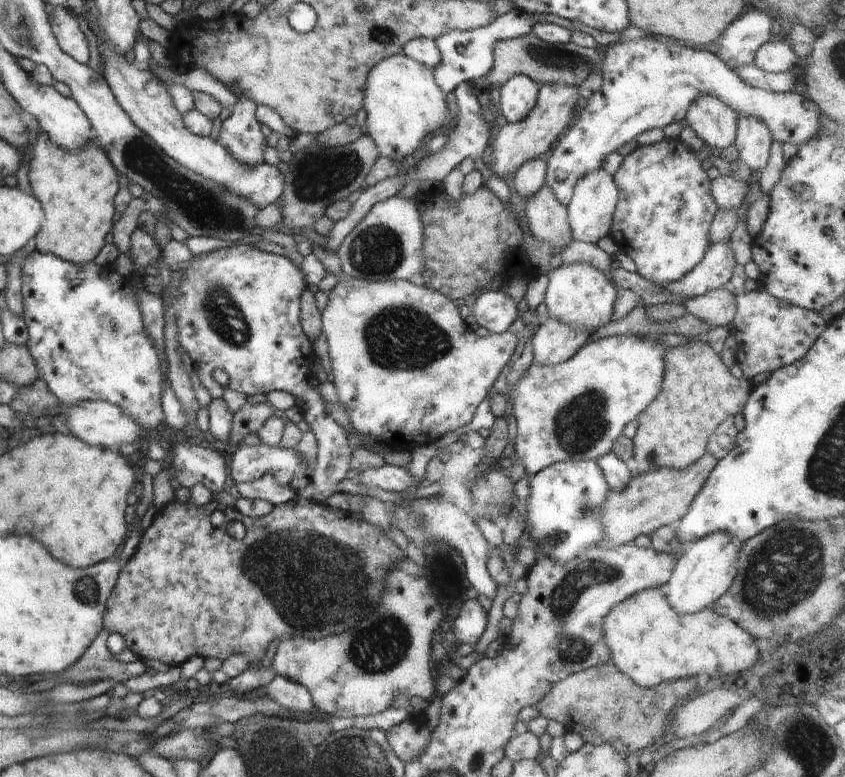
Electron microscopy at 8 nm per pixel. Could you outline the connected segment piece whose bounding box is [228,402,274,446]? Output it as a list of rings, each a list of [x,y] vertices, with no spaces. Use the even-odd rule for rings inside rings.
[[[244,403],[244,405],[233,414],[232,428],[229,434],[230,444],[241,444],[242,440],[252,432],[258,432],[258,429],[270,417],[274,416],[274,408],[265,403],[252,404]]]

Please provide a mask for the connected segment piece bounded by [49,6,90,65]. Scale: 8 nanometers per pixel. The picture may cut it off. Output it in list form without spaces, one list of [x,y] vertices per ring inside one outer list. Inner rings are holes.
[[[55,7],[54,12],[49,15],[49,21],[60,48],[80,64],[86,65],[90,50],[88,49],[88,40],[82,33],[78,20],[68,13],[68,8]]]

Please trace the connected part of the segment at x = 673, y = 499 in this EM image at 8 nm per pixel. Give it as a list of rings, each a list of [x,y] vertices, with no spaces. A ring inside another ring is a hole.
[[[706,451],[696,462],[683,469],[652,469],[644,474],[632,476],[631,481],[622,490],[609,488],[603,503],[599,506],[600,522],[604,524],[604,542],[600,547],[608,549],[631,544],[636,537],[651,535],[663,526],[676,529],[676,524],[688,512],[718,461]]]

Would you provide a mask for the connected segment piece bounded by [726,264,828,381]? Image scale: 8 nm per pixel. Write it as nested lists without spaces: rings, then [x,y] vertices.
[[[737,264],[726,287],[734,292],[737,302],[737,311],[730,324],[738,344],[735,348],[737,362],[743,370],[744,378],[751,381],[759,374],[771,373],[804,358],[816,339],[826,330],[828,322],[819,311],[778,300],[763,288],[747,291],[744,288],[746,279],[745,268]]]

